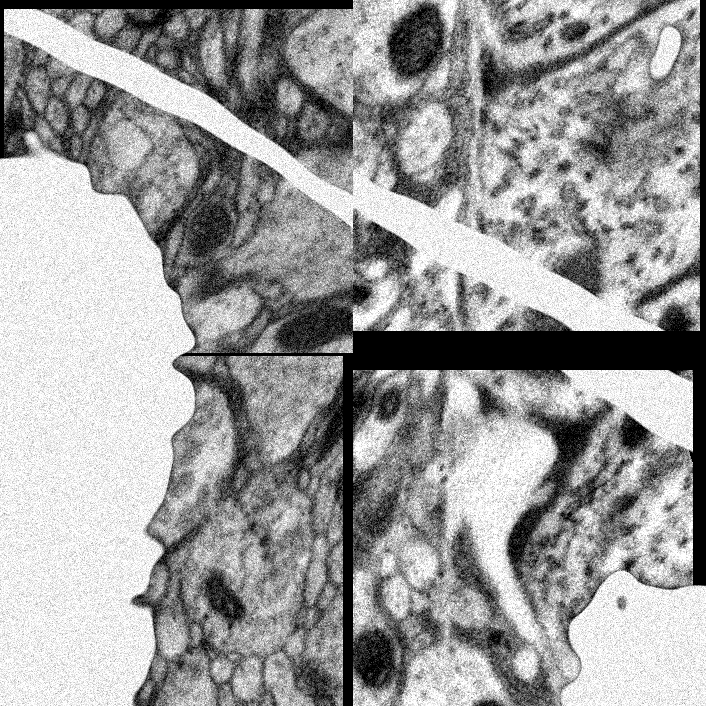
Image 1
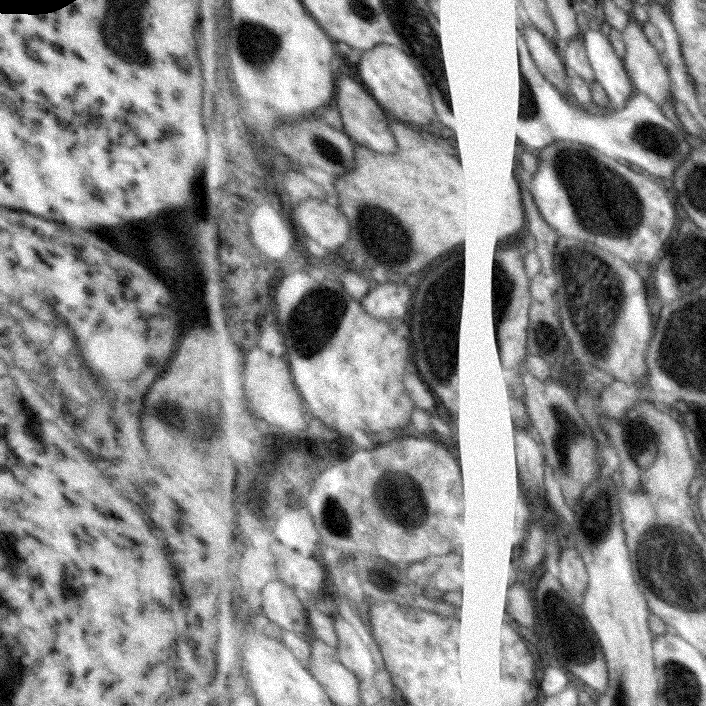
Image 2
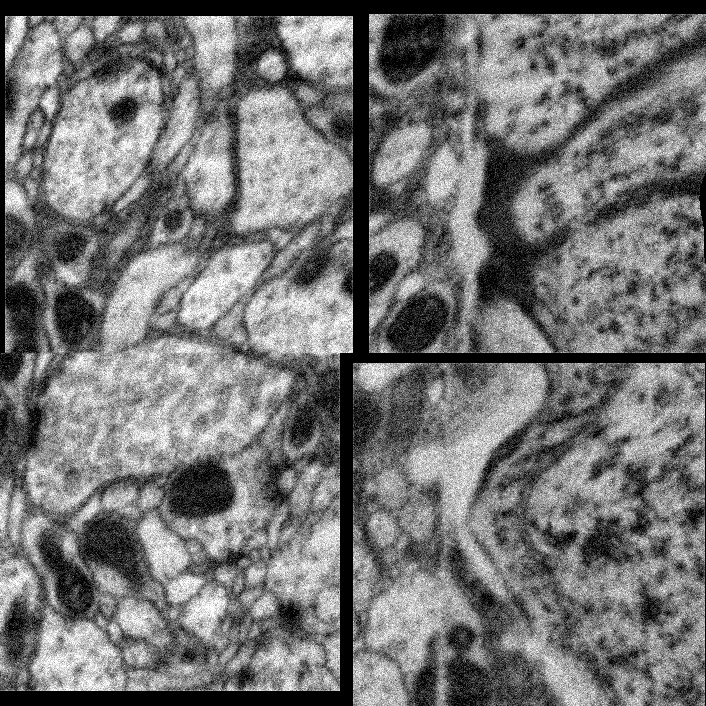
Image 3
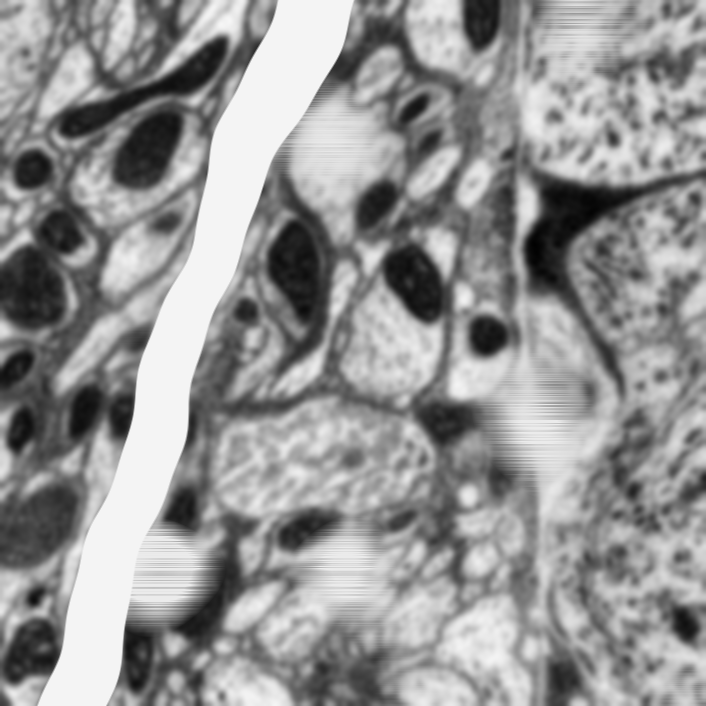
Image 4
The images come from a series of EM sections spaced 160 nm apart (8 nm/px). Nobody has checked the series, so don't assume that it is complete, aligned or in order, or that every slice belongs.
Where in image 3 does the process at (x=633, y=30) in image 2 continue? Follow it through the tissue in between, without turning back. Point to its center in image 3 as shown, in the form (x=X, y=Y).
(x=36, y=66)

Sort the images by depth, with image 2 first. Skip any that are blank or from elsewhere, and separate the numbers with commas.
2, 4, 3, 1

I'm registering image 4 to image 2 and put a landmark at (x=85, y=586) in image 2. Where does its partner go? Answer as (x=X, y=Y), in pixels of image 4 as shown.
(x=671, y=557)

